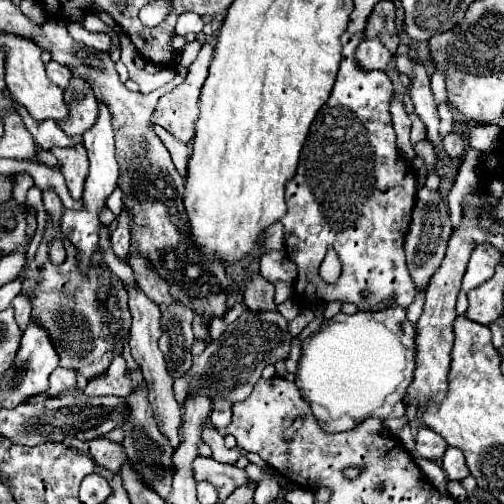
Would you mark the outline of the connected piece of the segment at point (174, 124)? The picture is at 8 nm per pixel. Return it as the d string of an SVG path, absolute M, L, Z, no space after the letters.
M204 46L198 54L196 62L190 66L186 80L176 86L170 94L164 94L158 100L158 106L152 114L152 122L166 128L172 136L182 142L190 142L194 138L194 126L198 120L198 98L200 88L208 76L208 66L212 60L212 48Z

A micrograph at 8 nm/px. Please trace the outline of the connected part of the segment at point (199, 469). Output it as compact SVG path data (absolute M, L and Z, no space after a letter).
M196 458L192 462L192 474L194 474L196 482L208 480L210 484L214 484L218 488L220 502L226 500L226 496L230 496L234 492L234 488L250 482L246 478L244 470L230 466L230 464L220 464L214 458Z

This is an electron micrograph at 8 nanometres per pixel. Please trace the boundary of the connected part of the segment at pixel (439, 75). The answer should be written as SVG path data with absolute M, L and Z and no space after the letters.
M435 71L432 74L432 96L434 102L438 102L436 106L440 106L442 102L446 102L446 80L444 80L444 71Z

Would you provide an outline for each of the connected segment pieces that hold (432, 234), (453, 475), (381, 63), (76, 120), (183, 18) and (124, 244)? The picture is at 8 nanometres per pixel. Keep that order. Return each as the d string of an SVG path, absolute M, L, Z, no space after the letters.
M422 186L422 190L416 196L416 204L414 204L414 212L412 212L412 222L410 222L410 230L406 234L406 242L404 242L404 252L406 252L406 260L408 260L408 270L410 276L418 288L418 296L414 298L414 302L408 306L408 320L416 326L422 306L424 306L424 290L428 288L430 278L434 276L434 272L438 270L446 246L448 246L448 238L452 234L452 224L450 224L450 214L448 214L448 206L444 204L440 190L428 190L426 186Z
M448 448L444 458L442 458L442 468L448 476L448 480L464 480L470 472L468 472L468 466L466 466L466 460L464 460L464 454L458 450L458 448Z
M362 40L356 50L356 64L362 64L362 70L386 70L392 56L378 40Z
M72 76L70 84L64 90L64 100L68 102L68 116L58 122L58 126L68 136L82 136L86 128L94 124L94 118L98 116L98 102L88 82L84 82L78 76Z
M180 14L178 24L176 24L176 34L186 36L190 32L200 32L202 26L204 26L204 22L198 14Z
M120 214L118 228L112 232L110 242L112 242L112 248L114 248L116 256L120 260L126 260L128 258L128 248L130 248L130 230L126 226L126 214Z

